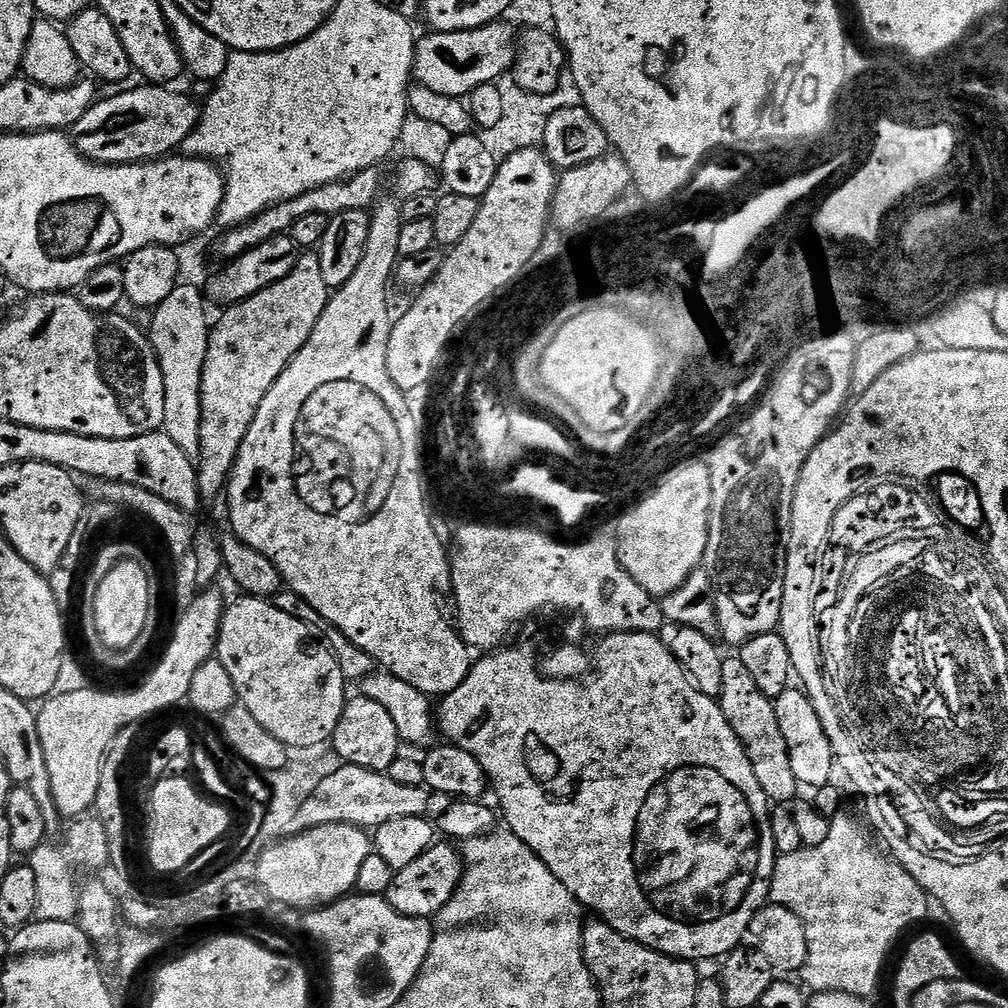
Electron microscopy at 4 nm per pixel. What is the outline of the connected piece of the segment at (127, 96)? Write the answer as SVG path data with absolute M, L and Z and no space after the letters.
M146 86L132 88L129 92L120 92L117 96L97 99L82 118L70 129L70 135L78 151L94 164L142 164L159 160L175 153L184 145L186 138L196 129L200 121L201 105L195 104L188 96L180 92L167 92L164 86Z

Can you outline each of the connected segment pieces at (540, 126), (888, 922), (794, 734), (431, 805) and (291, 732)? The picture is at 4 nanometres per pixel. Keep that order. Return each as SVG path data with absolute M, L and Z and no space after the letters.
M507 72L496 81L498 92L502 96L502 117L497 125L483 129L479 133L485 149L493 155L496 163L508 159L520 150L537 148L542 145L544 130L549 116L564 107L580 107L584 104L581 91L578 90L572 75L566 74L560 80L560 88L549 96L532 95L522 90L513 73Z
M852 816L831 817L832 829L826 842L813 848L803 847L791 858L777 859L772 875L771 903L788 907L801 919L809 942L809 954L802 971L802 984L813 993L841 992L861 998L872 998L884 972L884 959L892 943L911 924L928 916L930 897L895 859L883 856L872 845L868 832Z
M790 686L774 703L782 738L786 738L786 750L790 750L790 766L794 769L797 785L804 787L805 784L809 790L815 790L833 783L832 767L837 767L838 758L832 753L830 738L826 738L825 717L814 710L814 702L799 687Z
M343 763L337 773L330 774L306 798L301 809L285 819L284 834L287 837L298 836L320 825L330 824L352 824L365 830L375 830L395 818L426 815L438 818L451 801L451 797L433 793L427 787L402 786L387 776L387 773Z
M241 595L239 599L234 601L233 604L231 601L225 607L221 618L220 636L217 638L214 655L215 659L222 662L222 666L226 666L226 674L230 674L230 682L234 682L239 703L244 704L246 710L250 710L250 714L254 714L254 718L258 718L258 722L262 722L262 726L266 726L266 730L270 730L270 734L274 734L274 738L278 738L288 745L289 749L299 750L306 746L318 746L319 744L329 743L334 730L338 726L338 718L342 718L342 710L346 703L346 695L344 696L346 681L340 669L340 664L336 661L336 655L332 653L332 649L324 643L323 639L317 635L311 624L286 614L282 609L276 607L271 599L245 595Z

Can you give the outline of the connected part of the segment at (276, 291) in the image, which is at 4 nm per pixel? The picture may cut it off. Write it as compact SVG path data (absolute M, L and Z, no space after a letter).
M308 250L281 281L231 305L225 311L228 313L215 322L201 380L201 446L196 477L205 501L227 489L240 443L250 430L250 422L254 422L254 414L258 414L258 406L262 406L262 398L314 334L329 295L319 255Z

